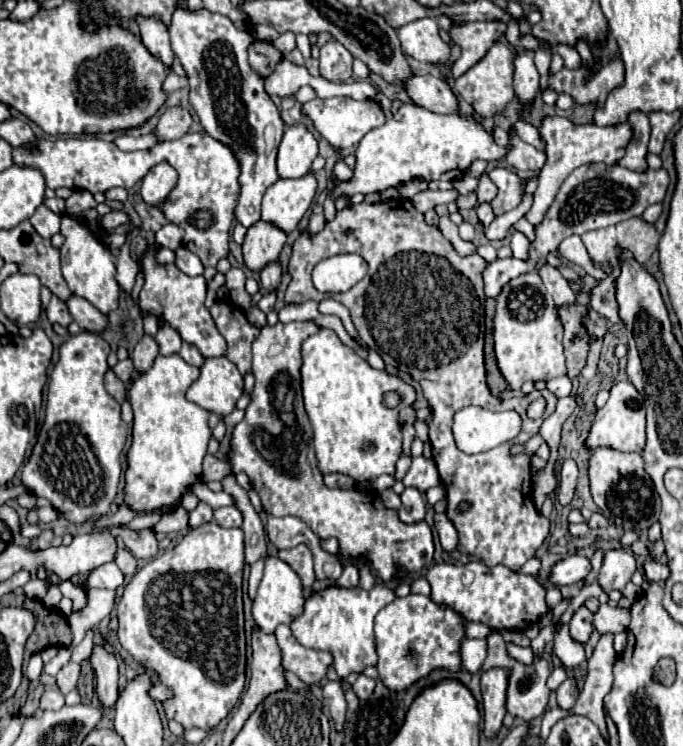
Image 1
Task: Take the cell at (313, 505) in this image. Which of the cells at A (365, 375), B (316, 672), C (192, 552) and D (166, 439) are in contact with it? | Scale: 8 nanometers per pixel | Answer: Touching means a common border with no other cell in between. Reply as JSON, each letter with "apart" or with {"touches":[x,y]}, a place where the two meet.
{"A":{"touches":[303,403]},"B":"apart","C":"apart","D":{"touches":[201,466]}}

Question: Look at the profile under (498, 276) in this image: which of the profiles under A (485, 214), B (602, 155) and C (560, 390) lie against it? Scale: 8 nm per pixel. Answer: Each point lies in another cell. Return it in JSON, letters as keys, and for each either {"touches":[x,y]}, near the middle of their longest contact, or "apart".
{"A":"apart","B":{"touches":[566,177]},"C":"apart"}

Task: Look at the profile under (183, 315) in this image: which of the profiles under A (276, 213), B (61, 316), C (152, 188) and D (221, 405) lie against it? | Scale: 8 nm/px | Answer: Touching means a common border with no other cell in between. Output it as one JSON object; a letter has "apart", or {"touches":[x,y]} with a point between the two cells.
{"A":"apart","B":"apart","C":"apart","D":{"touches":[215,357]}}

